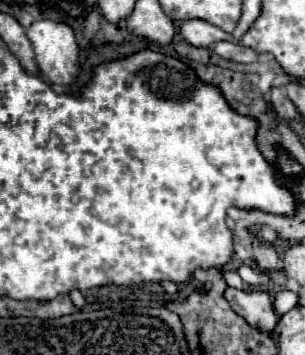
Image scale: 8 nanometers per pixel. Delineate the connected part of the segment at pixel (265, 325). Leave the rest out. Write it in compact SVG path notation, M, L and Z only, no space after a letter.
M228 287L226 299L238 315L242 315L242 317L246 317L246 321L250 321L250 325L262 329L264 333L272 333L272 329L276 325L276 313L274 313L268 293L240 291L240 289Z

